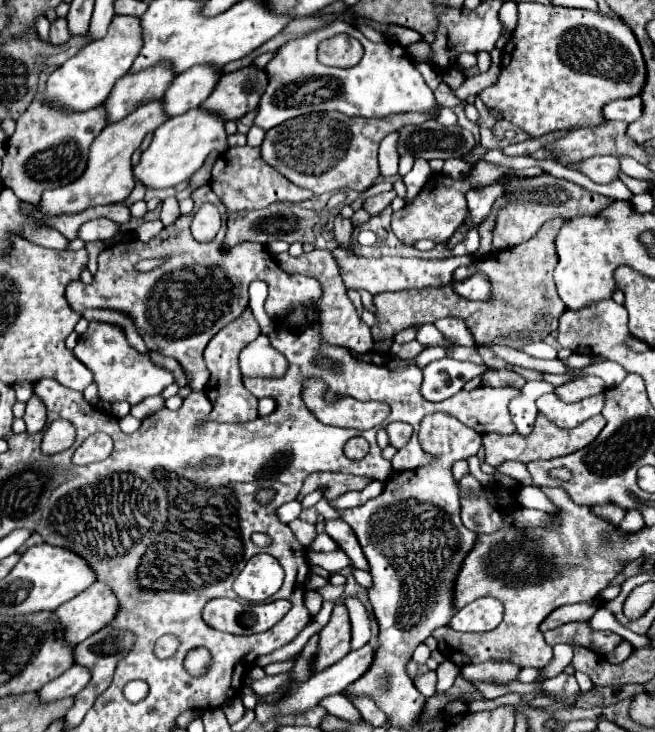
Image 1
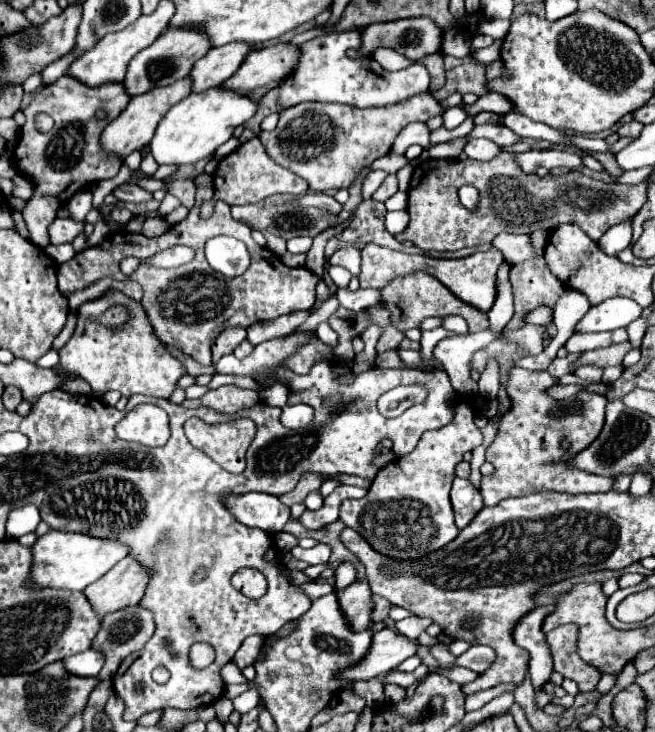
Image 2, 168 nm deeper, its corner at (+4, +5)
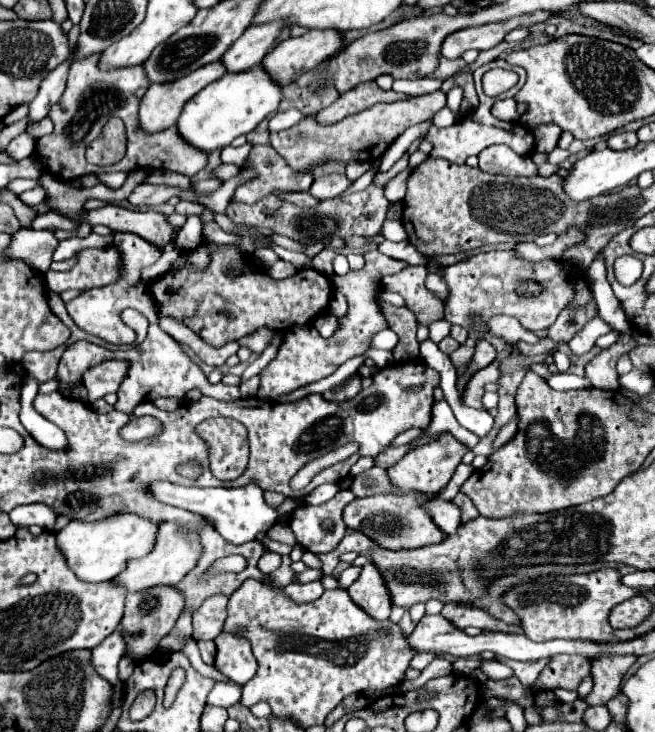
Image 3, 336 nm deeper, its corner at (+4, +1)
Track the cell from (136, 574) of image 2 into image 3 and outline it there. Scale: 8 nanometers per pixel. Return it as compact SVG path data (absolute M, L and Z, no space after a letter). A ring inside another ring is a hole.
M164 522L164 524L160 524L160 530L156 534L152 552L144 558L130 560L126 564L124 572L120 572L120 576L116 576L112 580L112 584L126 588L126 592L144 592L154 586L174 586L174 584L178 584L180 578L184 578L194 568L198 556L200 556L200 542L198 542L196 532Z

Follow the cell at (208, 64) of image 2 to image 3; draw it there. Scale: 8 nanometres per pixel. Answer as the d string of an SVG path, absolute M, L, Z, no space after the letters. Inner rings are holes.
M260 24L256 28L248 28L220 58L226 72L248 72L258 66L260 60L268 54L272 42L282 32L276 24Z

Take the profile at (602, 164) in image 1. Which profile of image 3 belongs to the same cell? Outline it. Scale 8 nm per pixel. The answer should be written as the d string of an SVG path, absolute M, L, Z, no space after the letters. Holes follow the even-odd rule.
M496 144L488 146L478 154L478 168L490 174L504 174L504 176L536 176L538 166L530 156L516 156L508 146Z

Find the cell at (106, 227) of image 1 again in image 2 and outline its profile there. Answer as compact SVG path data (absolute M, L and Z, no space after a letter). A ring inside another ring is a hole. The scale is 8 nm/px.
M56 218L52 228L48 228L48 236L52 244L66 244L72 242L84 230L84 222L74 222L72 218Z

